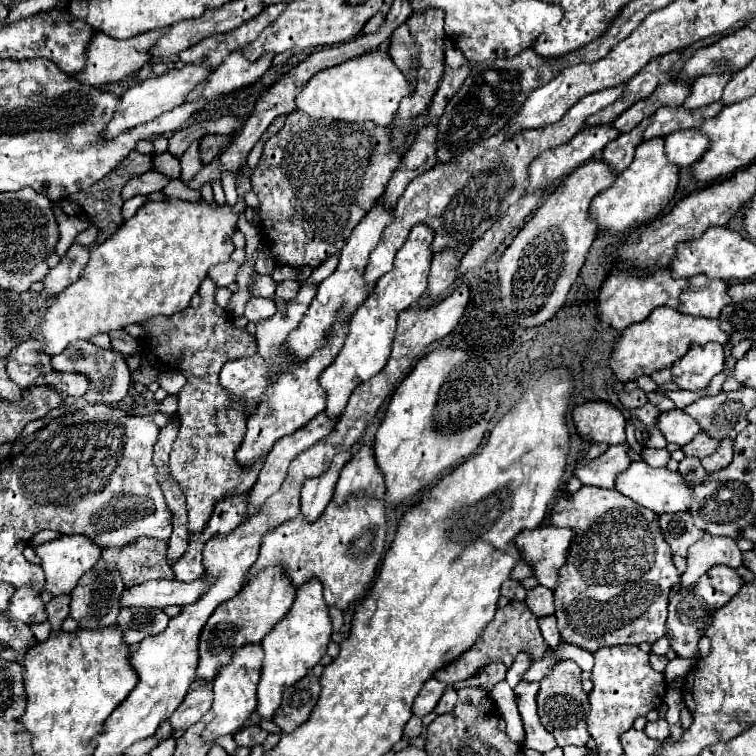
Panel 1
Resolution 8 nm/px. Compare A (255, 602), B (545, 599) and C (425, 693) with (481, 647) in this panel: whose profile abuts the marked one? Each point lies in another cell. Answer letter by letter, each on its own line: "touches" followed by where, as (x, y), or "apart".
A: apart
B: touches (530, 610)
C: touches (440, 681)

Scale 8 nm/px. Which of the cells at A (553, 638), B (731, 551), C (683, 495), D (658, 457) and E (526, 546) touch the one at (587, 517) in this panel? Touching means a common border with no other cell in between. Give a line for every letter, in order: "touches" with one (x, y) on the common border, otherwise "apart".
A: touches (557, 627)
B: touches (678, 580)
C: touches (636, 502)
D: apart
E: touches (566, 550)

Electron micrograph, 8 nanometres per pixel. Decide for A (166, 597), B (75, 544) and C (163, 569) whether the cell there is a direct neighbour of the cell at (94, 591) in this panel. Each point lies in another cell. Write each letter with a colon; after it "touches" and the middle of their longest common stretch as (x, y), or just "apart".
A: touches (119, 598)
B: touches (84, 574)
C: touches (117, 568)

